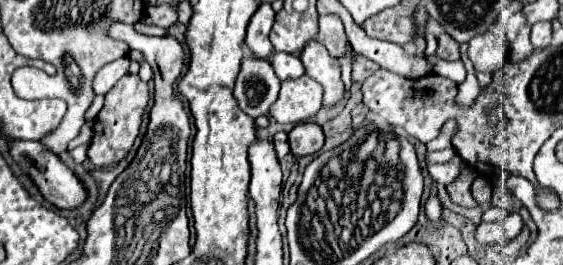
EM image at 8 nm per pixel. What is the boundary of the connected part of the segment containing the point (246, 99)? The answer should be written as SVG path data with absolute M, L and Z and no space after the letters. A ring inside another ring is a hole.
M246 54L234 86L234 98L238 106L250 116L268 116L270 106L276 102L280 92L280 80L268 60Z

